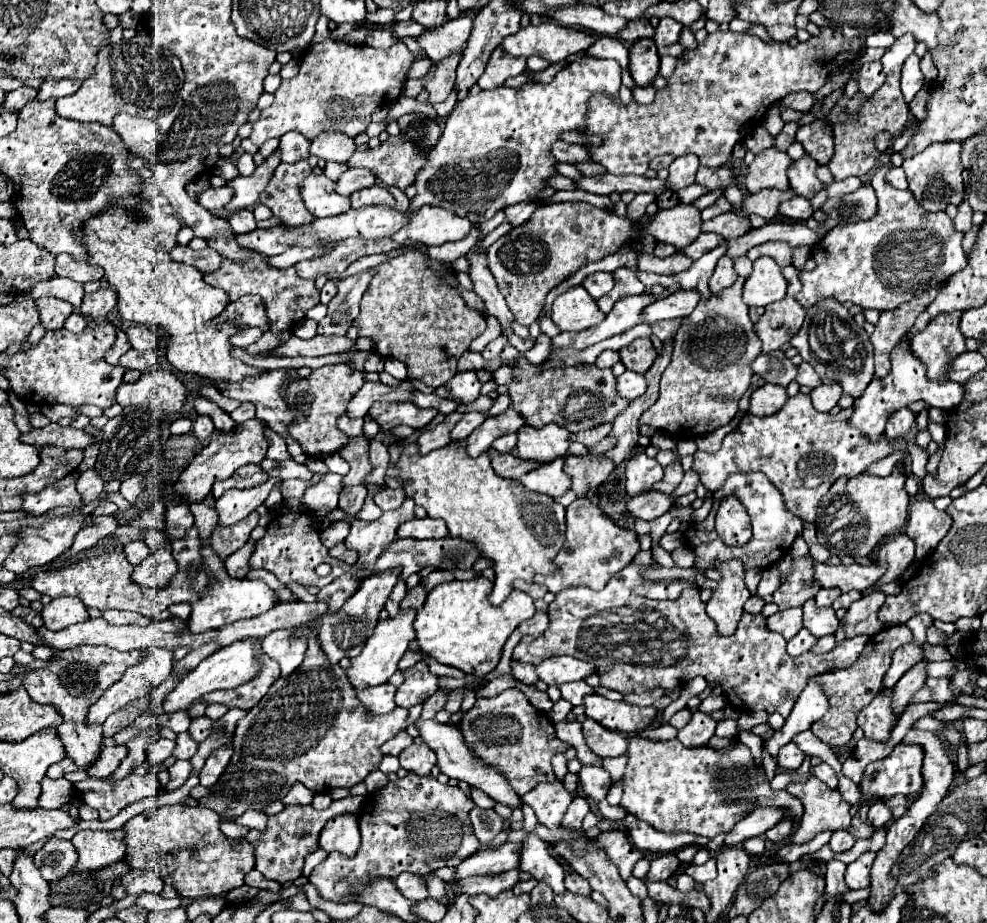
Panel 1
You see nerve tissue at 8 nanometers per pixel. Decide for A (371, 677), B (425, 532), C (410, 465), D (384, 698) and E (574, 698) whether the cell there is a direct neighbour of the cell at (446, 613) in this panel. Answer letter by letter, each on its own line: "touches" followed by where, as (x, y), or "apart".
A: touches (413, 626)
B: apart
C: touches (490, 593)
D: apart
E: apart

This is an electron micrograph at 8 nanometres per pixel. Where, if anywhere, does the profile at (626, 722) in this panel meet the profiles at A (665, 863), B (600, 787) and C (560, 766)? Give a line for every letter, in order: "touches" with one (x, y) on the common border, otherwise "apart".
A: apart
B: apart
C: apart

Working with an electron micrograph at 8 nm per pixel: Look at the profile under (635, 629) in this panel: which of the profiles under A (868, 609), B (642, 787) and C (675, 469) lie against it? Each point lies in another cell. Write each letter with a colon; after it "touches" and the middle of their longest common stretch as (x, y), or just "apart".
A: touches (860, 634)
B: apart
C: apart

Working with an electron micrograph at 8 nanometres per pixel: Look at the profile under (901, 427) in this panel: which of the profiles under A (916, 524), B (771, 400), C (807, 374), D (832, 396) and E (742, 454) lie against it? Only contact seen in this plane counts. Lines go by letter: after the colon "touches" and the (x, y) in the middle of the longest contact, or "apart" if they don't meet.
A: apart
B: apart
C: apart
D: apart
E: touches (887, 440)

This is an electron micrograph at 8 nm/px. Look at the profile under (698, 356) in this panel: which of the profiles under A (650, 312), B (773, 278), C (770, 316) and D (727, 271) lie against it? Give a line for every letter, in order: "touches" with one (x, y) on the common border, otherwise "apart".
A: touches (692, 311)
B: touches (741, 294)
C: touches (757, 337)
D: touches (725, 289)

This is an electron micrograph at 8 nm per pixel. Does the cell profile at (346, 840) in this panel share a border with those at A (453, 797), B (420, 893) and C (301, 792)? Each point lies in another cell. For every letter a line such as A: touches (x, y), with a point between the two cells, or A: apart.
A: touches (358, 847)
B: apart
C: apart

